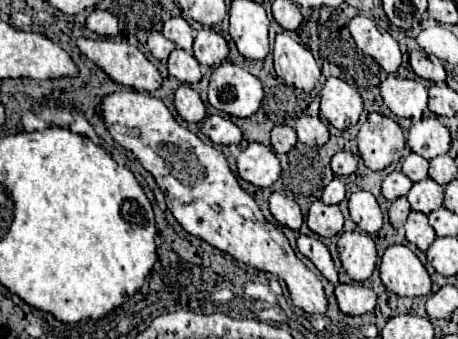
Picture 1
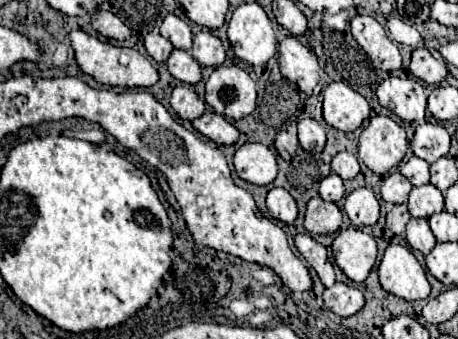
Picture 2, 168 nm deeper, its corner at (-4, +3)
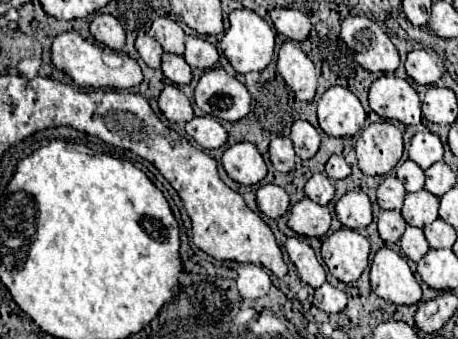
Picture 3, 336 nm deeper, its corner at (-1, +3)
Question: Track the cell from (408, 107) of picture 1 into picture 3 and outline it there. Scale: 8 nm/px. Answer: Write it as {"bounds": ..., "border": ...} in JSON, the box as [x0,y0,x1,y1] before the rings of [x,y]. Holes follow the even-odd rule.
{"bounds":[369,74,421,124],"border":[[[381,74],[369,88],[369,106],[379,116],[403,124],[421,124],[421,100],[413,86],[395,74]]]}

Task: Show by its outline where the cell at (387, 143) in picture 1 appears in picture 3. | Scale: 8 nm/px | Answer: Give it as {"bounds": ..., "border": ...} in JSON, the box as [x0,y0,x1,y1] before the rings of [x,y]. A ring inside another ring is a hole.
{"bounds":[355,122,403,176],"border":[[[377,122],[363,128],[355,142],[359,168],[369,176],[389,174],[403,154],[401,130],[389,122]]]}

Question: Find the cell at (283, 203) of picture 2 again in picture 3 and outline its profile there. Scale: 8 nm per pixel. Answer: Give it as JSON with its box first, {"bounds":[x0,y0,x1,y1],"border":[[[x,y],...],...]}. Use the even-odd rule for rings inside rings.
{"bounds":[257,184,289,218],"border":[[[265,184],[257,190],[257,206],[267,218],[281,218],[289,210],[289,194],[275,184]]]}

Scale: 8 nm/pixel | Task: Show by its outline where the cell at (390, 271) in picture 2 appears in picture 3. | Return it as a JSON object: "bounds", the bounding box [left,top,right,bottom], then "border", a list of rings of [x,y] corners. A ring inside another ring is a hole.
{"bounds":[371,248,421,304],"border":[[[381,248],[371,264],[371,288],[391,304],[417,304],[421,286],[405,258],[391,248]]]}

